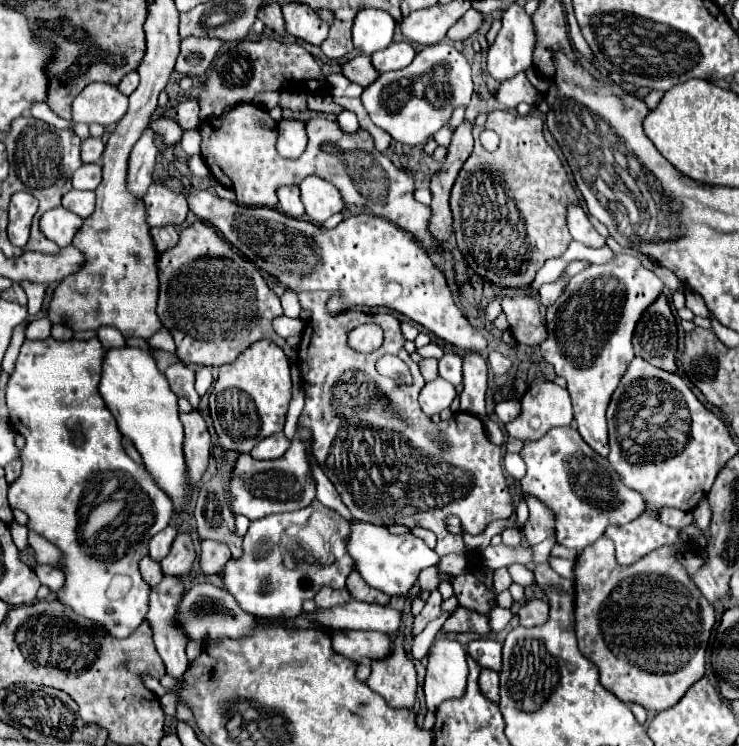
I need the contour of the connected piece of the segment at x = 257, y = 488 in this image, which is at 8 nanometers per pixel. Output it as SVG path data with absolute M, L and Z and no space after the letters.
M293 441L283 457L271 461L257 461L249 453L241 453L229 481L229 499L233 513L245 515L251 521L271 513L297 511L307 507L315 499L315 479L311 475L303 443Z

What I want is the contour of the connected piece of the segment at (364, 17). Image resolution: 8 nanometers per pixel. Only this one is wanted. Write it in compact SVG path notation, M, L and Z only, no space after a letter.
M363 9L353 23L353 45L363 55L373 55L393 41L395 19L383 9Z

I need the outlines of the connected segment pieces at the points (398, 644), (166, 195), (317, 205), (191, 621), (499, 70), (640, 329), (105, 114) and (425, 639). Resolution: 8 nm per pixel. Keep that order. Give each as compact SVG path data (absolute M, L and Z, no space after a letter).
M397 637L393 651L383 661L371 663L371 675L365 681L375 693L379 693L393 709L413 707L417 673L413 661L403 649L403 637Z
M153 183L145 193L145 205L149 227L163 227L163 225L177 227L185 221L189 211L185 195L173 193L171 189L165 189L165 185L159 183Z
M315 175L305 177L299 183L299 187L301 187L301 201L305 205L307 217L317 225L321 225L331 215L345 209L339 189L321 177Z
M201 583L185 593L181 607L179 607L179 613L177 613L177 621L187 631L189 639L197 639L201 643L211 643L217 637L237 639L243 633L247 633L249 629L253 629L257 625L255 621L259 621L259 619L241 611L237 601L233 597L229 597L229 593L225 589L219 589L211 583Z
M519 3L503 13L503 27L487 51L487 71L495 81L505 81L531 67L535 29L531 17Z
M659 295L637 321L633 333L635 355L665 371L675 371L677 327L665 295Z
M107 83L87 85L73 101L71 121L73 123L99 123L103 127L115 125L127 113L127 97L117 87Z
M443 611L443 613L441 613L441 617L439 617L439 619L435 619L435 621L431 621L431 623L425 627L425 631L415 639L415 645L413 645L413 651L411 651L413 659L423 661L423 659L427 657L429 647L431 647L431 641L437 637L437 633L441 631L441 627L443 627L443 623L445 623L445 619L447 619L449 615L451 615L451 613Z

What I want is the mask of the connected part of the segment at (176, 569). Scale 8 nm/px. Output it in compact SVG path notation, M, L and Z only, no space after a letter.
M179 533L177 541L173 541L173 549L161 561L161 569L165 575L187 575L195 561L195 545L189 533Z

